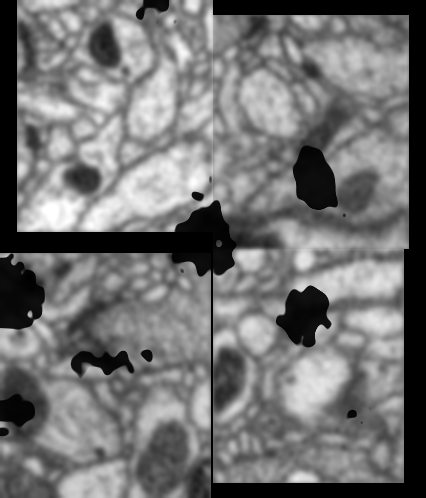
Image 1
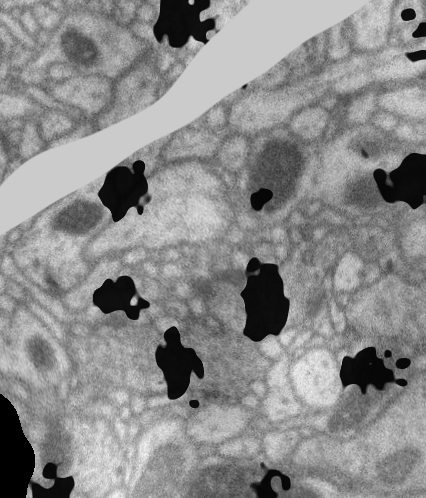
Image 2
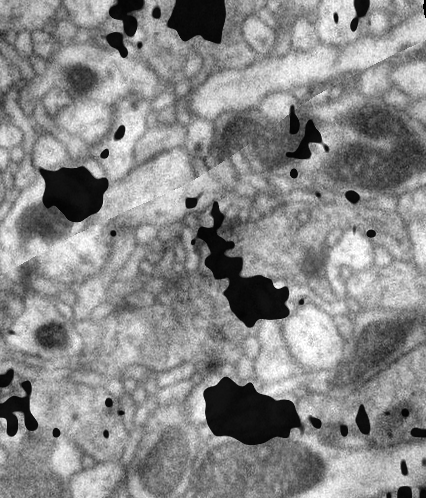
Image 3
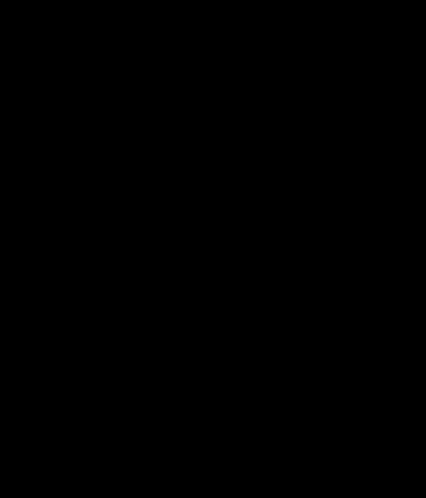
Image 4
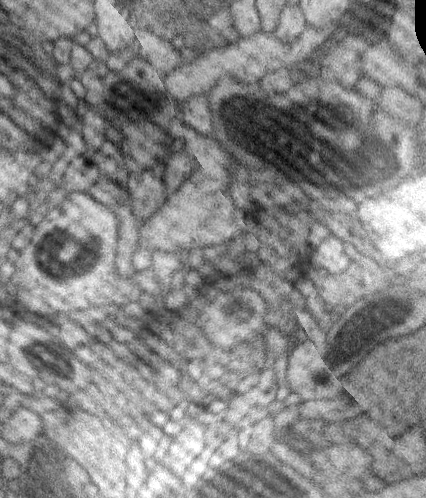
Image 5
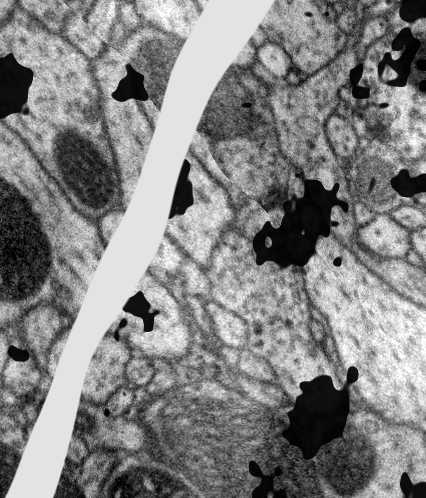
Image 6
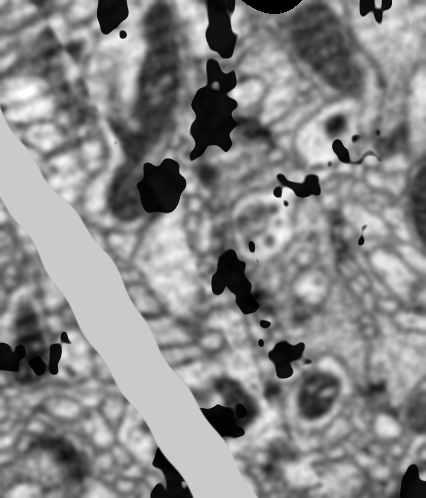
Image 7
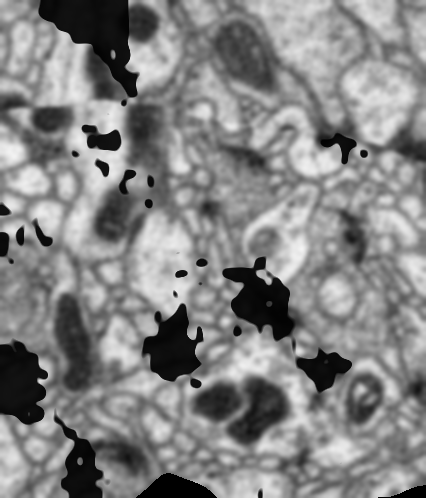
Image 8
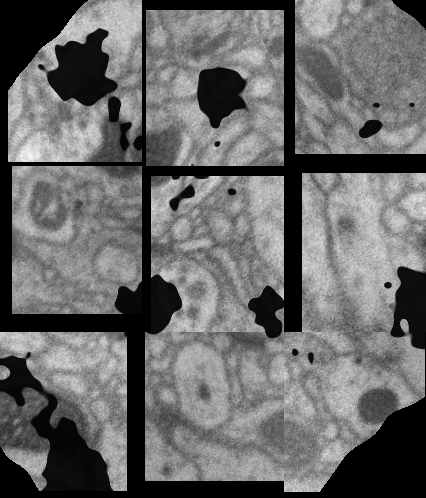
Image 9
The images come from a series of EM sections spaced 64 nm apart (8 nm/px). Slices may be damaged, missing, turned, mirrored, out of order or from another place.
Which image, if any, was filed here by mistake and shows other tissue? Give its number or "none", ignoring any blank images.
6

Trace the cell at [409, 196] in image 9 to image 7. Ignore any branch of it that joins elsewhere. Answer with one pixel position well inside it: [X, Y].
[46, 136]

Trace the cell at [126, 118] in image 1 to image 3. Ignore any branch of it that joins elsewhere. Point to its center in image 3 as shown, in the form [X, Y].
[115, 153]

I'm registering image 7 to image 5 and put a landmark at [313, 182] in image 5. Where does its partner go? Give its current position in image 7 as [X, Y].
[174, 100]

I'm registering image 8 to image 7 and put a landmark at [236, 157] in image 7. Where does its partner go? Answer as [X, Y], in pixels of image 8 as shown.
[232, 189]

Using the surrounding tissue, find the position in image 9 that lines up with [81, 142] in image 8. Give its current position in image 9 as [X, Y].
[406, 261]

